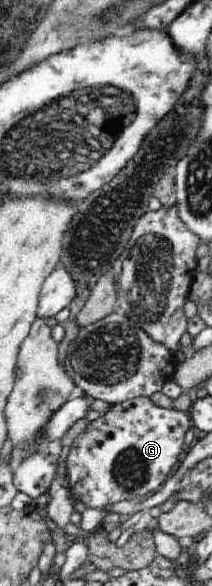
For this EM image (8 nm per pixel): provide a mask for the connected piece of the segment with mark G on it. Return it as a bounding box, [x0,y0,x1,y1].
[65,397,191,509]

